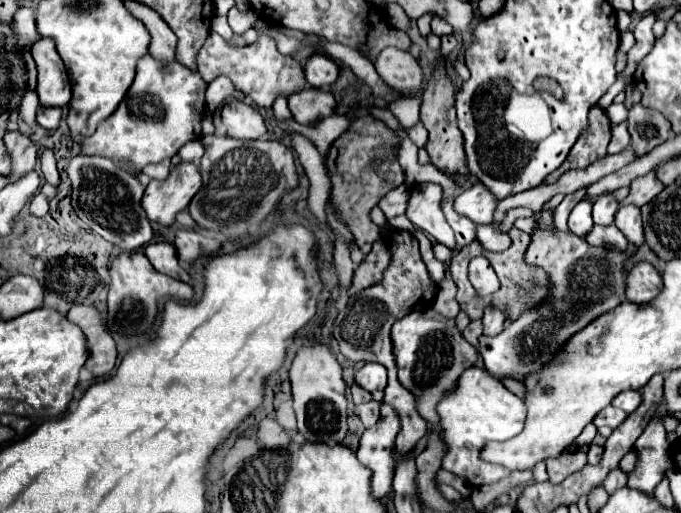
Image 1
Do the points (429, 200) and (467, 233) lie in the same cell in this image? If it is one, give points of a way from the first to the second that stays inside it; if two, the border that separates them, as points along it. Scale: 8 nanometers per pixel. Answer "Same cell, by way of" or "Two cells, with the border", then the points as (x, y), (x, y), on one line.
Two cells, with the border (442, 204), (442, 211), (444, 212), (445, 218), (447, 219), (449, 226), (451, 226), (455, 233), (457, 247), (455, 249), (452, 249)

